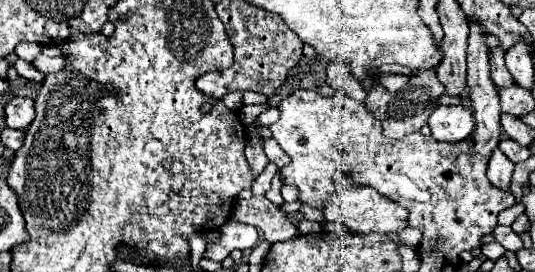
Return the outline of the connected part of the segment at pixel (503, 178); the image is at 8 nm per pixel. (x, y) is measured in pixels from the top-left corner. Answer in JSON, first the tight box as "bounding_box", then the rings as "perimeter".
{"bounding_box":[488,148,514,190],"perimeter":[[[496,148],[488,164],[488,180],[492,182],[492,186],[500,190],[510,190],[512,172],[514,172],[514,164]]]}

